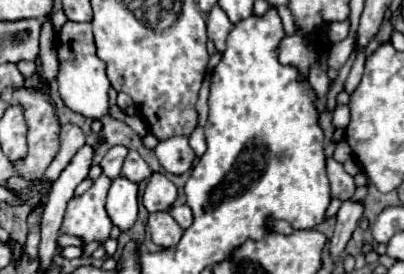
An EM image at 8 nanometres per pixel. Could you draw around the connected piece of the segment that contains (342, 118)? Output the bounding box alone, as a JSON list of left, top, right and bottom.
[332,106,350,128]

